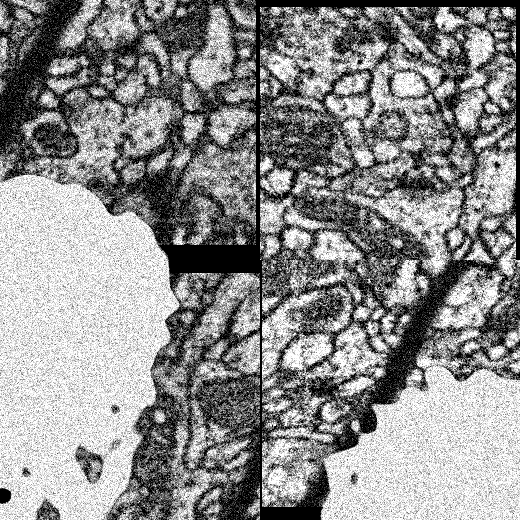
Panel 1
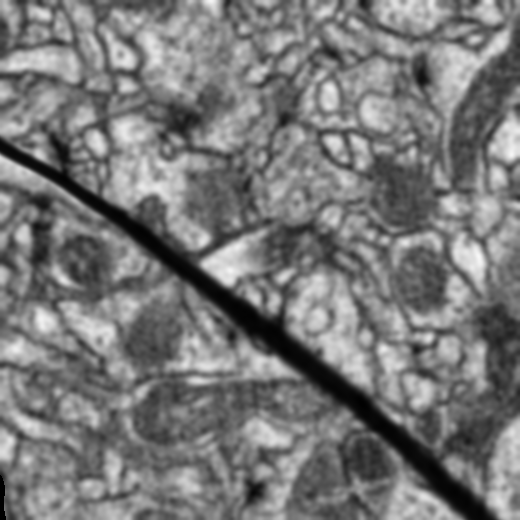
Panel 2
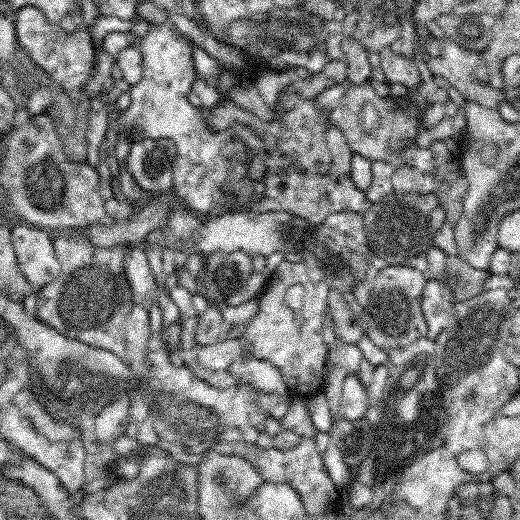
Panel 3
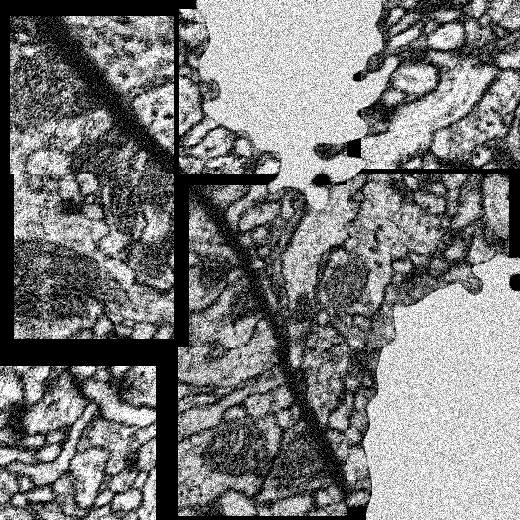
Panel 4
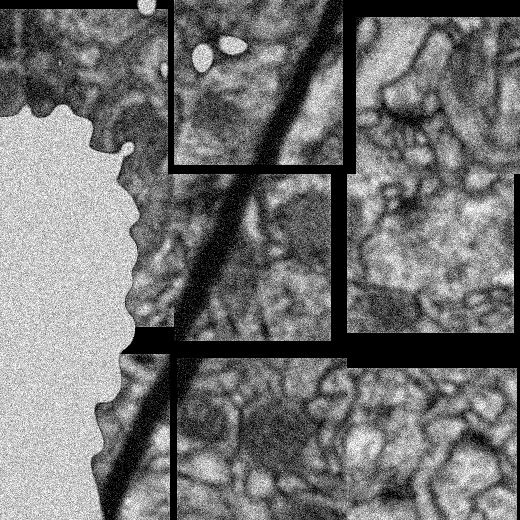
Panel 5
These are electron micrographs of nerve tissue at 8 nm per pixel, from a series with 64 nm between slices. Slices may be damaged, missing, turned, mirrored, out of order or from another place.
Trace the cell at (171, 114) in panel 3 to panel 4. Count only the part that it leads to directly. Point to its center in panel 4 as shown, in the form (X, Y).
(348, 267)

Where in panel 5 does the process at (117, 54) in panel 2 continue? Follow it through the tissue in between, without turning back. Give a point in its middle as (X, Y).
(475, 177)

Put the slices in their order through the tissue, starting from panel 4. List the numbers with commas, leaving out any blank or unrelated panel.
4, 5, 2, 1, 3

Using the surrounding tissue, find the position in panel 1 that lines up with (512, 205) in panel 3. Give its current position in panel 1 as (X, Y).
(362, 240)

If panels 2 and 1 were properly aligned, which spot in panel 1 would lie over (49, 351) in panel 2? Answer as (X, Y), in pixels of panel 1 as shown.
(235, 311)

